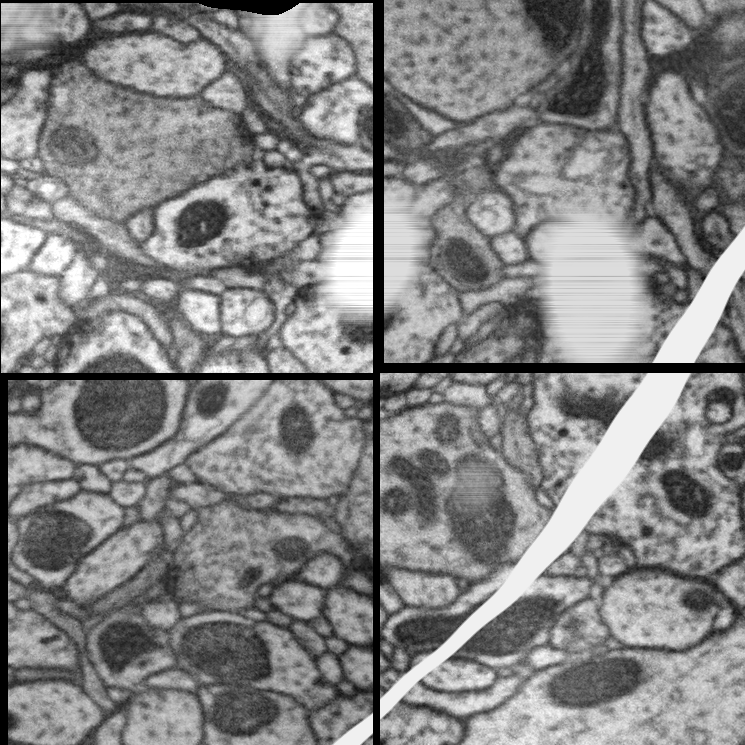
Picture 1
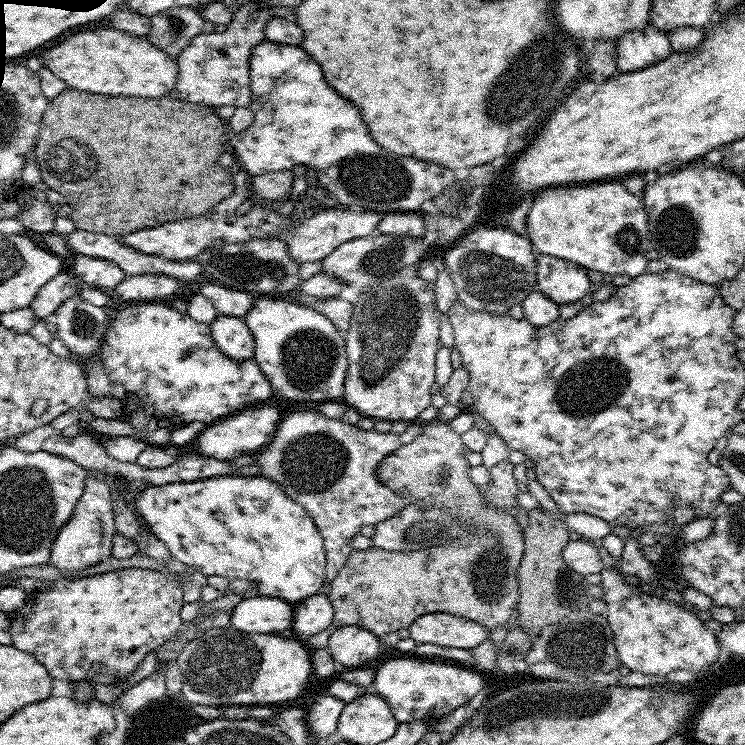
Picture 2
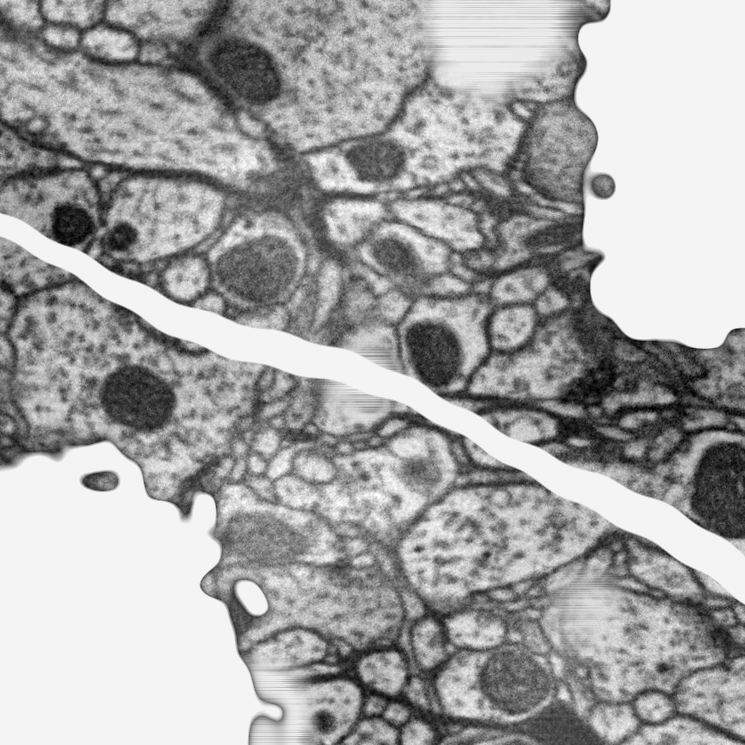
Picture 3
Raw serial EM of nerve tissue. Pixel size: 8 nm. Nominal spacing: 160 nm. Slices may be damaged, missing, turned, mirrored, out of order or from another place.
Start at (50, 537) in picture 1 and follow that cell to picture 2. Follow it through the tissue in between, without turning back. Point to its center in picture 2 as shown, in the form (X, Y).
(89, 539)

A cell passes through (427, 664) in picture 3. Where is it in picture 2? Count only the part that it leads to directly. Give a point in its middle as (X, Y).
(316, 615)

